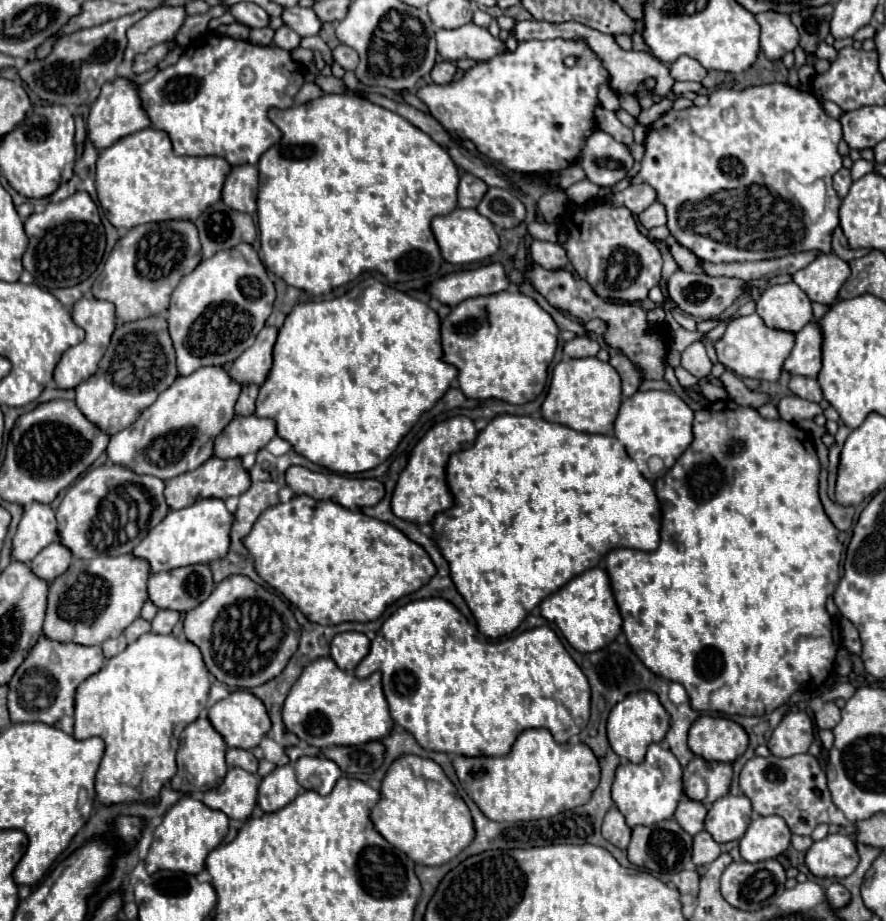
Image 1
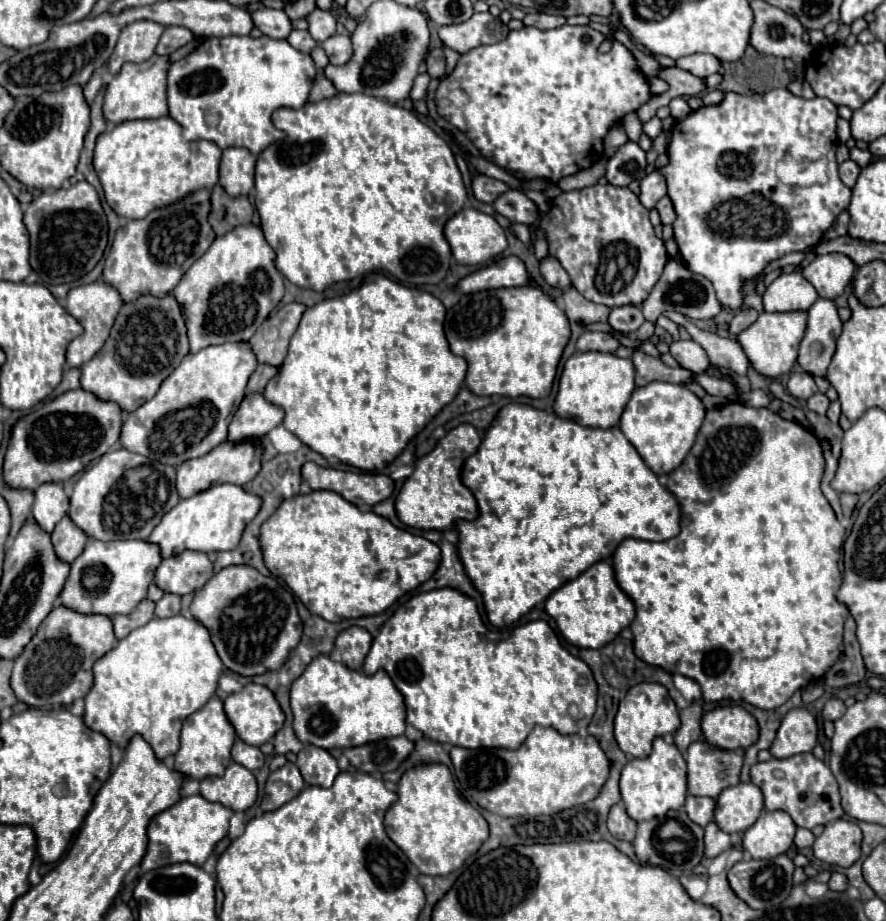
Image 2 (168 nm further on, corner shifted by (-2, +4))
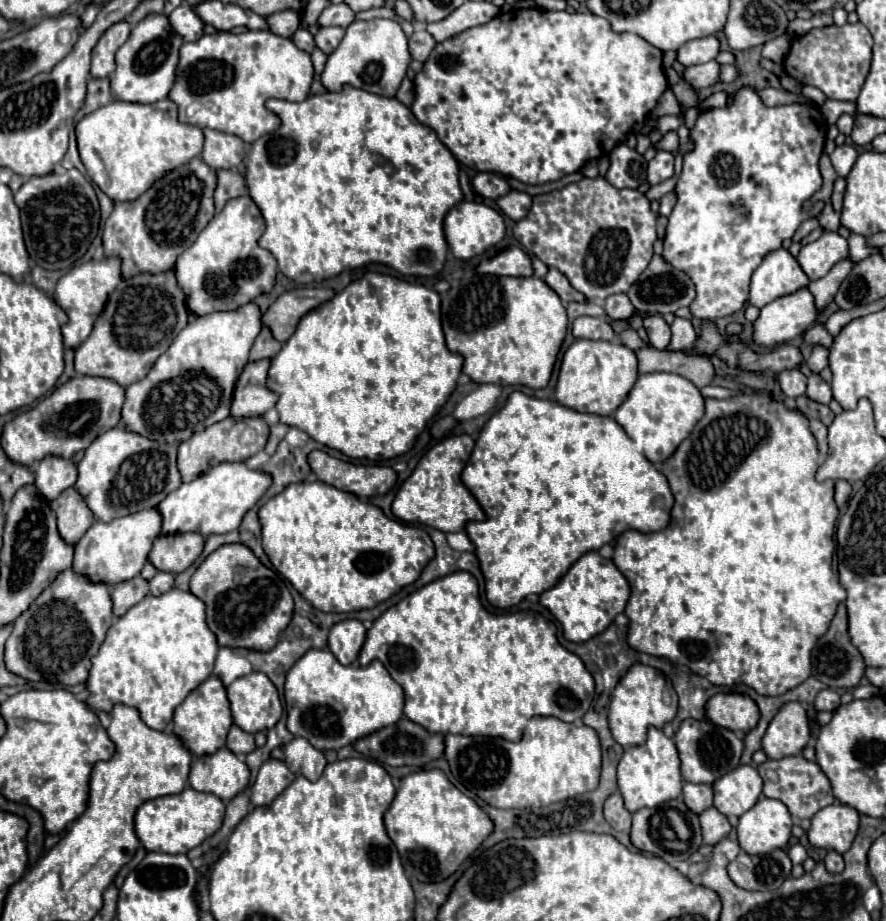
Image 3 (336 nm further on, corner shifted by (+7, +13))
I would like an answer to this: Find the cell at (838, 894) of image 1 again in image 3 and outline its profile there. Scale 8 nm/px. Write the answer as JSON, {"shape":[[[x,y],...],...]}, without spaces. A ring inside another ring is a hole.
{"shape":[[[830,850],[830,852],[826,854],[826,858],[824,858],[824,866],[826,866],[826,870],[828,870],[830,874],[838,874],[838,872],[844,870],[844,860],[842,860],[842,856],[840,856],[838,852]]]}

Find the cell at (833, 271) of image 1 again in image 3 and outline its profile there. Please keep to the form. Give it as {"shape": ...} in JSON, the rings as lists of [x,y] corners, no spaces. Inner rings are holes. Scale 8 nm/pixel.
{"shape":[[[824,232],[816,242],[802,246],[798,264],[810,280],[826,276],[840,260],[848,256],[848,242],[838,232]]]}

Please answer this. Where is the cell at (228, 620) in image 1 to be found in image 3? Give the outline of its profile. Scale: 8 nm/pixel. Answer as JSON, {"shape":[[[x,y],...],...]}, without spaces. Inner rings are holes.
{"shape":[[[242,544],[214,550],[192,574],[190,592],[206,604],[206,622],[222,648],[248,648],[268,652],[278,644],[280,632],[292,620],[292,594],[280,574],[260,564]]]}

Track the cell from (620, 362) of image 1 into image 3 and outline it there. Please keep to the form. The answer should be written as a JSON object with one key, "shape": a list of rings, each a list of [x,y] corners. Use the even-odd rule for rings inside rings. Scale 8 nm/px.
{"shape":[[[652,346],[636,350],[638,372],[674,372],[688,378],[694,386],[702,388],[710,384],[714,376],[712,362],[698,354],[688,354],[686,350],[656,350]]]}

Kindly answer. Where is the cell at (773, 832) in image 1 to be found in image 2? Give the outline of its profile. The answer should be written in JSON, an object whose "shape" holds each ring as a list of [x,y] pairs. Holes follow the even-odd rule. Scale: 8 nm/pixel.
{"shape":[[[763,811],[743,835],[743,849],[753,859],[771,859],[793,845],[795,823],[783,811]]]}

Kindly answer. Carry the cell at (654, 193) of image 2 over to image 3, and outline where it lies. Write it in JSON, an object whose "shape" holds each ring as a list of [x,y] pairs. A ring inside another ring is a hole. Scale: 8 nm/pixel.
{"shape":[[[658,150],[656,156],[648,162],[648,172],[646,172],[646,182],[650,186],[660,184],[668,178],[674,176],[674,156],[670,152]]]}

